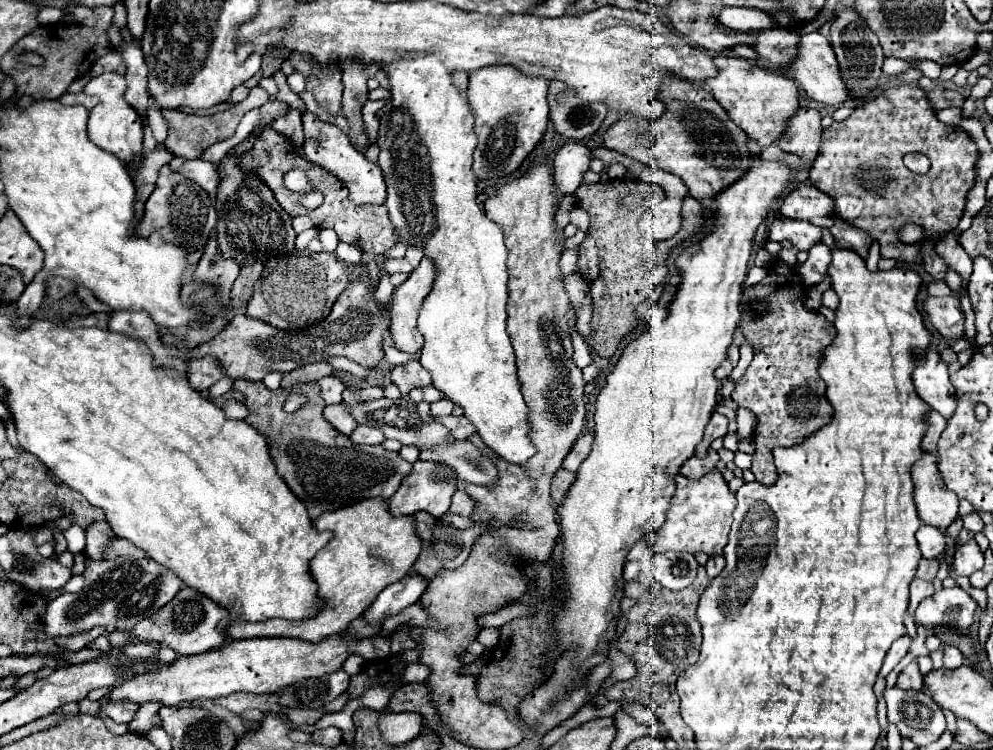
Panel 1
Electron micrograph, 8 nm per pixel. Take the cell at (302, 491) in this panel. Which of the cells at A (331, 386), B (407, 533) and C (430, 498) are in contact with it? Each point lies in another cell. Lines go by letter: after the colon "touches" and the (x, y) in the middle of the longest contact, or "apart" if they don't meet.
A: touches (320, 395)
B: touches (350, 504)
C: touches (400, 482)

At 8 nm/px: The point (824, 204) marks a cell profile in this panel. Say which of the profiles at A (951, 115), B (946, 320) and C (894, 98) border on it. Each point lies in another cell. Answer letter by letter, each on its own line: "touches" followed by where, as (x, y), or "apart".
A: apart
B: apart
C: touches (823, 192)

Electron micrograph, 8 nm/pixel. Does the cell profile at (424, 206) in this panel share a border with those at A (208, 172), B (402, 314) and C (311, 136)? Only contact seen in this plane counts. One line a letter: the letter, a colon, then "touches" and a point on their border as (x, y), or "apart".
A: apart
B: touches (426, 296)
C: touches (384, 182)

